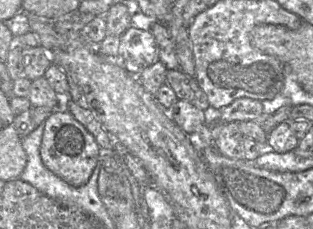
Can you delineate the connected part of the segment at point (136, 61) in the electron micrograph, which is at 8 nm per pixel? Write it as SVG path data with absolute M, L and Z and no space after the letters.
M130 27L120 36L120 57L134 75L152 65L158 59L159 46L153 34L147 30Z

